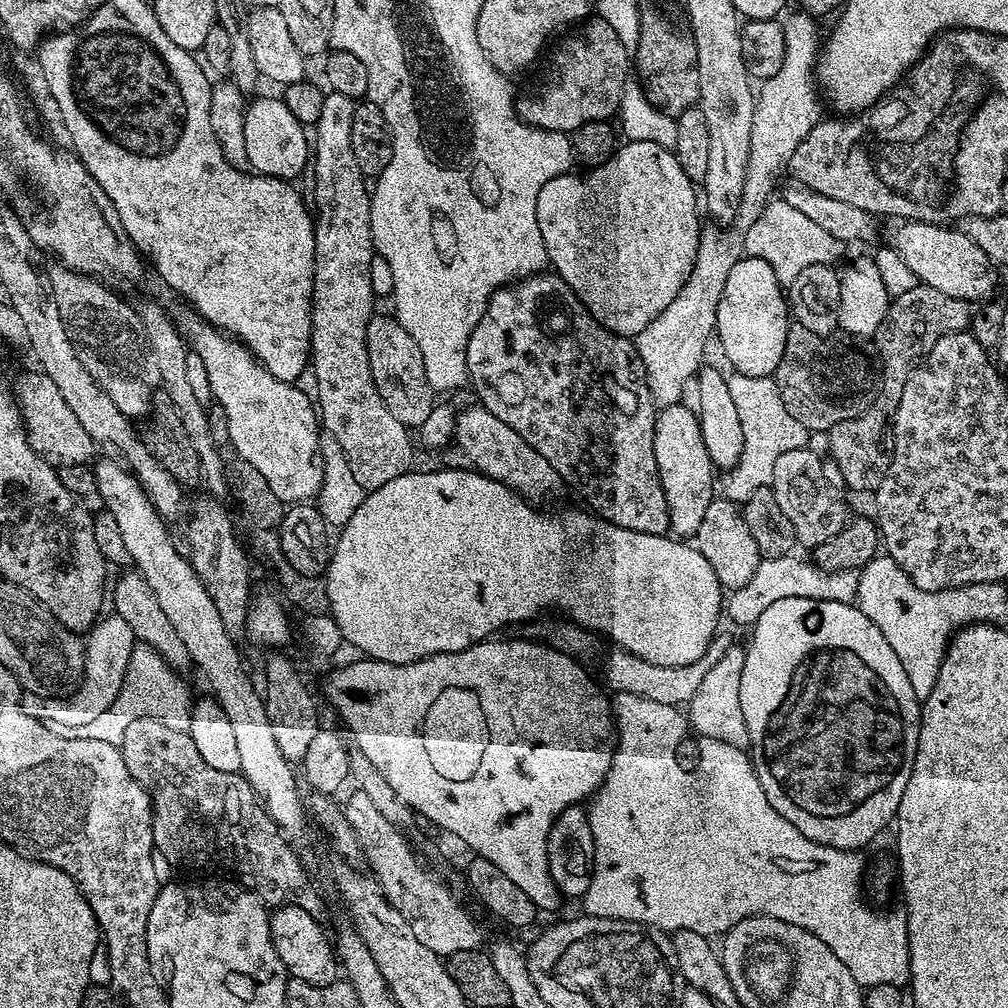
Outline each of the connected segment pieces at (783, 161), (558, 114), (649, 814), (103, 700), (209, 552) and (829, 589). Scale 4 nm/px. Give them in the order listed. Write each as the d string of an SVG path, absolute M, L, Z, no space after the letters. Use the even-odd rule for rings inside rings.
M796 10L789 20L783 21L786 34L786 58L782 58L782 67L778 70L778 74L774 74L774 78L763 81L755 93L756 105L750 135L749 161L746 163L745 185L742 188L740 205L737 206L734 226L729 227L729 232L722 233L720 237L716 237L714 233L708 231L701 235L700 248L696 251L696 261L690 270L688 281L682 286L682 290L678 290L674 302L670 302L670 306L666 306L666 310L662 310L662 314L658 314L658 318L654 318L654 322L650 322L650 326L646 326L646 330L642 330L634 338L636 353L638 358L642 358L648 389L657 409L679 404L685 399L684 391L687 388L689 391L694 377L705 363L704 351L708 348L708 339L711 341L716 331L716 311L718 302L722 298L722 286L726 286L726 278L729 276L730 270L734 270L734 266L742 259L744 233L750 230L751 224L773 199L772 190L776 179L791 165L794 150L798 150L798 146L802 146L802 138L806 138L806 134L810 134L810 130L822 119L821 93L818 91L816 78L816 62L820 58L822 32L820 36L816 24L817 21L803 10Z
M599 18L571 25L560 38L556 45L553 43L547 49L548 57L546 52L536 81L521 96L519 93L514 103L516 115L525 124L544 132L570 134L586 122L608 120L619 113L626 83L624 75L630 72L630 56L618 34L614 34L612 27Z
M616 692L614 699L611 701L610 707L614 713L614 751L610 768L606 774L606 778L600 783L600 788L595 796L591 797L590 803L587 805L588 825L594 834L594 866L592 867L592 877L590 878L590 886L586 890L586 894L582 897L584 904L583 911L590 916L598 918L610 918L611 920L629 920L635 924L643 924L649 928L659 928L665 934L673 932L681 932L682 930L694 930L694 934L702 934L709 938L719 937L737 924L740 920L745 920L748 916L769 916L770 918L778 918L782 922L790 922L799 928L805 928L810 934L814 934L822 942L830 948L830 950L839 958L844 965L850 970L850 974L854 977L857 984L865 989L878 986L880 983L897 984L904 986L909 983L908 974L908 922L903 915L900 916L883 916L880 912L875 912L873 905L866 899L865 893L862 891L862 885L866 880L866 864L860 861L861 853L853 850L847 852L841 848L831 848L830 846L822 846L818 842L814 842L810 838L806 838L806 834L802 834L802 830L798 830L794 826L790 826L790 822L786 822L786 818L782 818L782 814L778 814L778 810L774 810L774 806L770 806L770 802L766 802L766 790L762 790L762 786L758 782L756 772L752 768L751 755L743 748L735 748L734 746L726 746L726 742L718 742L714 738L703 738L698 744L698 755L696 758L696 767L691 772L682 770L678 766L676 756L668 756L668 752L656 752L656 756L652 756L652 760L640 760L640 728L632 728L632 697L635 694L626 692Z
M115 614L101 615L88 629L83 641L84 674L80 687L72 695L63 698L49 698L25 691L19 697L18 706L23 712L30 714L30 718L43 720L49 725L62 722L62 726L82 726L85 722L91 722L114 702L136 643L136 635L130 630L130 626L126 626L126 618Z
M208 494L203 495L193 502L192 517L188 520L188 544L192 547L190 563L198 574L202 586L206 588L206 594L214 602L214 607L218 610L218 618L222 618L222 626L230 634L243 633L250 607L248 556L236 541L232 522L227 512L216 501L219 499Z
M791 554L784 557L764 558L761 559L758 567L755 568L754 574L745 586L733 589L729 593L729 600L726 600L726 614L738 624L755 625L755 622L762 616L767 606L773 602L778 602L783 598L814 598L820 603L832 604L851 604L856 600L857 587L859 585L860 573L854 571L824 571L817 567L811 561L804 561L796 558L797 555Z

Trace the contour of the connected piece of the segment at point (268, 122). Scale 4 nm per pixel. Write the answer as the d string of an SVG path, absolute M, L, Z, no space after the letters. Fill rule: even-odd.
M262 96L251 101L245 107L243 128L248 165L257 175L297 179L308 158L303 124L281 97Z

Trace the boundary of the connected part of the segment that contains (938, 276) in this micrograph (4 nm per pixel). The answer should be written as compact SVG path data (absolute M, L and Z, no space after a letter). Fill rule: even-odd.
M909 220L897 225L892 232L892 244L919 283L942 290L942 294L950 294L950 298L969 302L983 302L995 293L992 291L996 288L997 269L967 234L952 226L923 224L921 220Z

